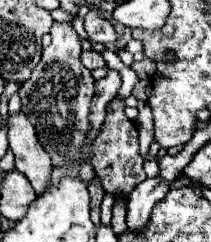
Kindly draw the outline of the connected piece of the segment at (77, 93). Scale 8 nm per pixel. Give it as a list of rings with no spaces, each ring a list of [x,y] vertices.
[[[54,22],[50,30],[52,42],[44,48],[40,64],[32,70],[32,76],[20,86],[22,112],[28,114],[28,120],[36,128],[42,148],[50,154],[54,166],[68,162],[84,162],[82,146],[92,130],[90,124],[90,104],[94,98],[94,78],[90,70],[80,62],[80,38],[68,22]]]

